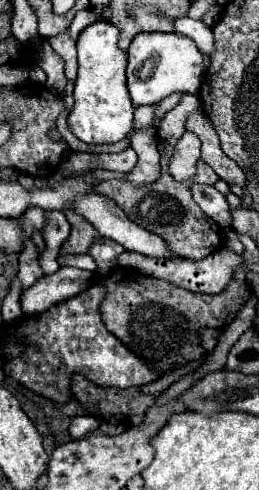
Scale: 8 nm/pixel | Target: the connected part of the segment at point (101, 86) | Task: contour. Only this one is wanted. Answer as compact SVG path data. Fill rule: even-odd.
M105 20L93 22L77 36L79 70L75 80L75 106L69 114L69 130L85 144L115 144L133 128L133 102L127 90L127 54L117 46L119 30Z

